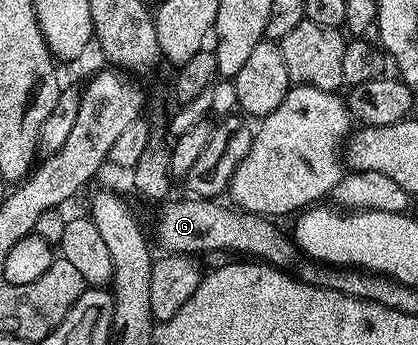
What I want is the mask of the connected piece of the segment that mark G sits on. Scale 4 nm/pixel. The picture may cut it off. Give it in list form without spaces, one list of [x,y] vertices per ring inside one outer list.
[[[186,196],[183,202],[167,201],[154,222],[154,234],[171,254],[199,256],[205,250],[231,250],[234,256],[249,256],[254,260],[279,268],[294,268],[300,251],[289,233],[282,234],[269,217],[248,214],[245,210],[221,206],[221,201]]]

